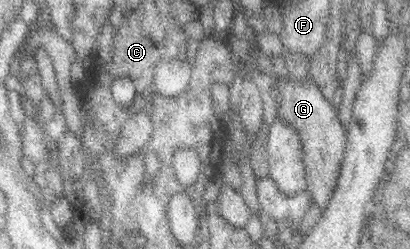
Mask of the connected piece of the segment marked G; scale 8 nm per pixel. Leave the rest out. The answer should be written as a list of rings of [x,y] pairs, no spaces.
[[[277,77],[272,83],[275,101],[275,111],[281,121],[284,121],[299,137],[303,149],[304,165],[306,168],[306,181],[311,199],[322,209],[325,209],[327,201],[330,201],[331,193],[337,185],[339,169],[343,163],[345,143],[347,143],[347,131],[341,127],[337,119],[337,110],[329,104],[329,100],[323,97],[319,88],[310,78],[294,80]]]

